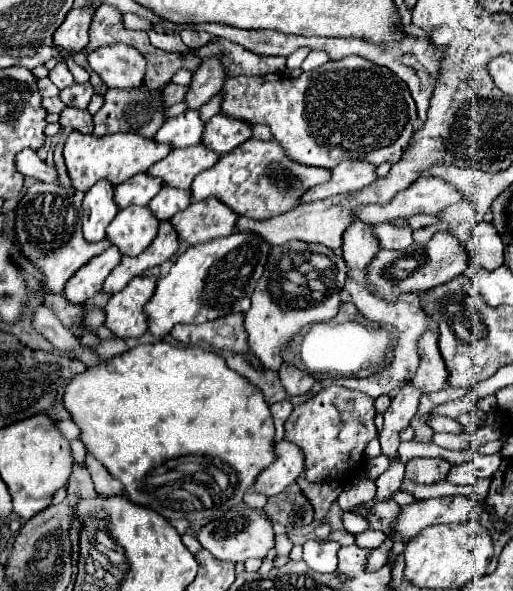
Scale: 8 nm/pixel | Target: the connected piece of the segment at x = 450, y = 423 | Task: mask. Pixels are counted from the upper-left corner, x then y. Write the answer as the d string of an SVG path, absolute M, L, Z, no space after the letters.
M432 417L430 419L430 427L434 431L444 431L444 433L462 433L462 425L456 419L450 417Z

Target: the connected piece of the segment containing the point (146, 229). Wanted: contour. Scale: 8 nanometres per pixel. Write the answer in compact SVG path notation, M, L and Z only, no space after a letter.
M126 207L118 211L106 229L106 239L120 249L124 257L140 255L158 235L158 219L148 207Z

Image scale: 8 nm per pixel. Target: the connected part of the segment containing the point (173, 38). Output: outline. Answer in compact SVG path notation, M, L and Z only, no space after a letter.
M150 31L150 43L154 47L158 47L163 51L170 51L170 53L188 53L190 49L184 45L184 41L180 39L180 35L168 35L168 33L156 33L156 31Z

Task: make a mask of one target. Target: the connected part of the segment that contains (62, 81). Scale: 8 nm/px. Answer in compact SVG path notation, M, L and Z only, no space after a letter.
M60 61L60 63L48 73L48 77L50 77L50 81L52 81L58 89L70 87L70 85L74 83L74 77L72 77L72 73L70 73L70 69L66 67L64 61Z

